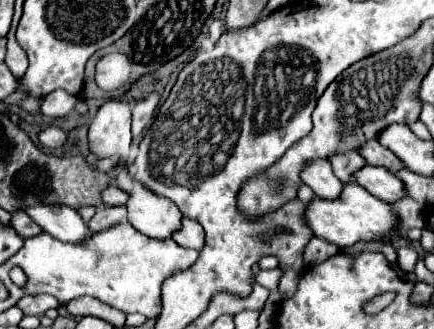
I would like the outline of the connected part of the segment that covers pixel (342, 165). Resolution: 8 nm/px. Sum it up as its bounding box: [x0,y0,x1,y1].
[329,150,365,184]

